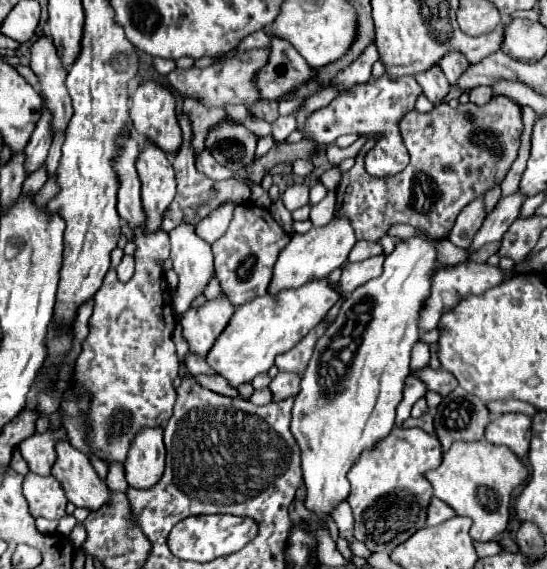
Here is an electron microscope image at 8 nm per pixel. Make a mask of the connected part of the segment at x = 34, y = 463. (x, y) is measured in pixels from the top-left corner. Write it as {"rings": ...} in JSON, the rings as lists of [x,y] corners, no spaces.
{"rings":[[[64,429],[46,431],[42,435],[32,435],[20,443],[20,453],[28,463],[28,469],[36,475],[50,475],[50,469],[56,459],[56,441],[66,439]]]}

